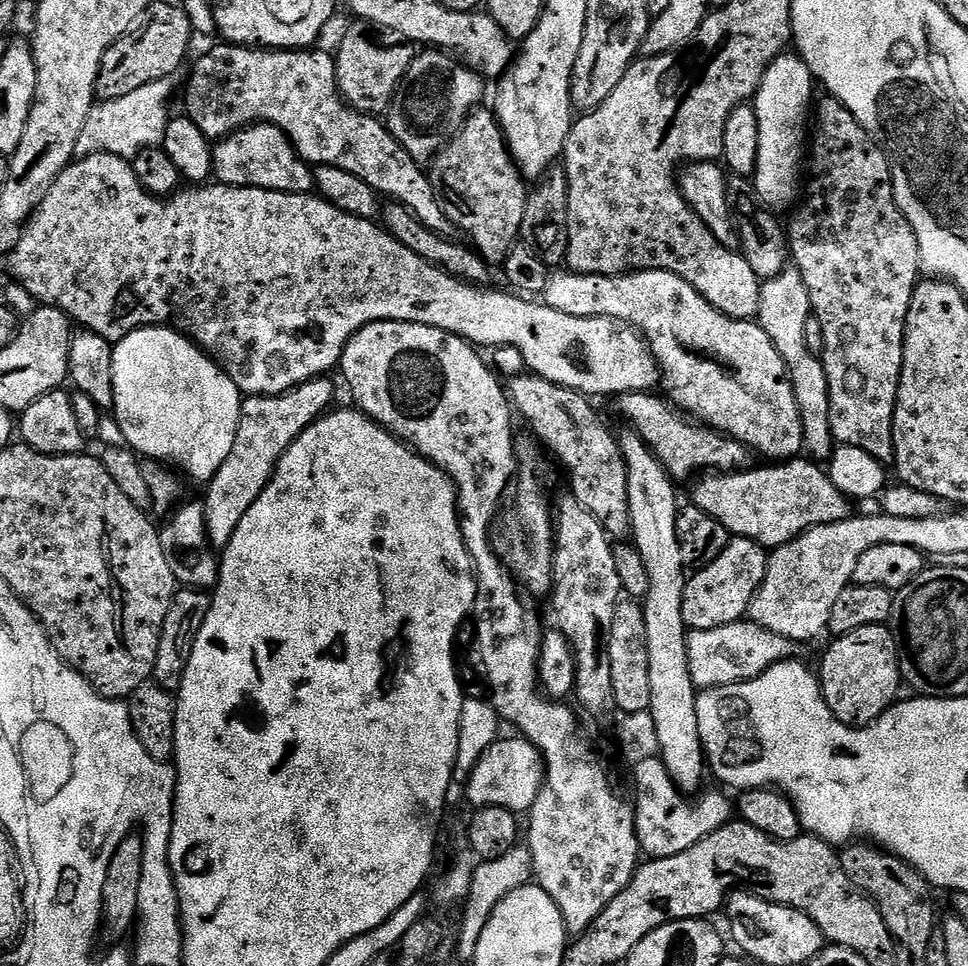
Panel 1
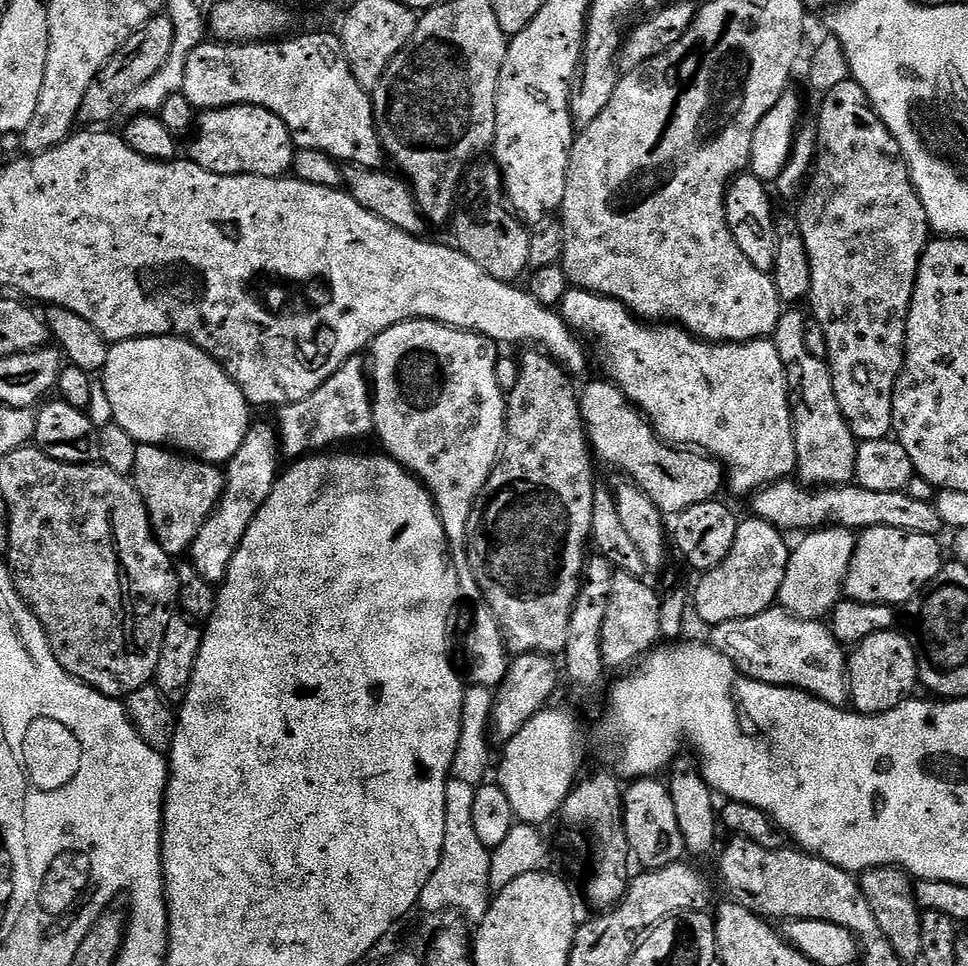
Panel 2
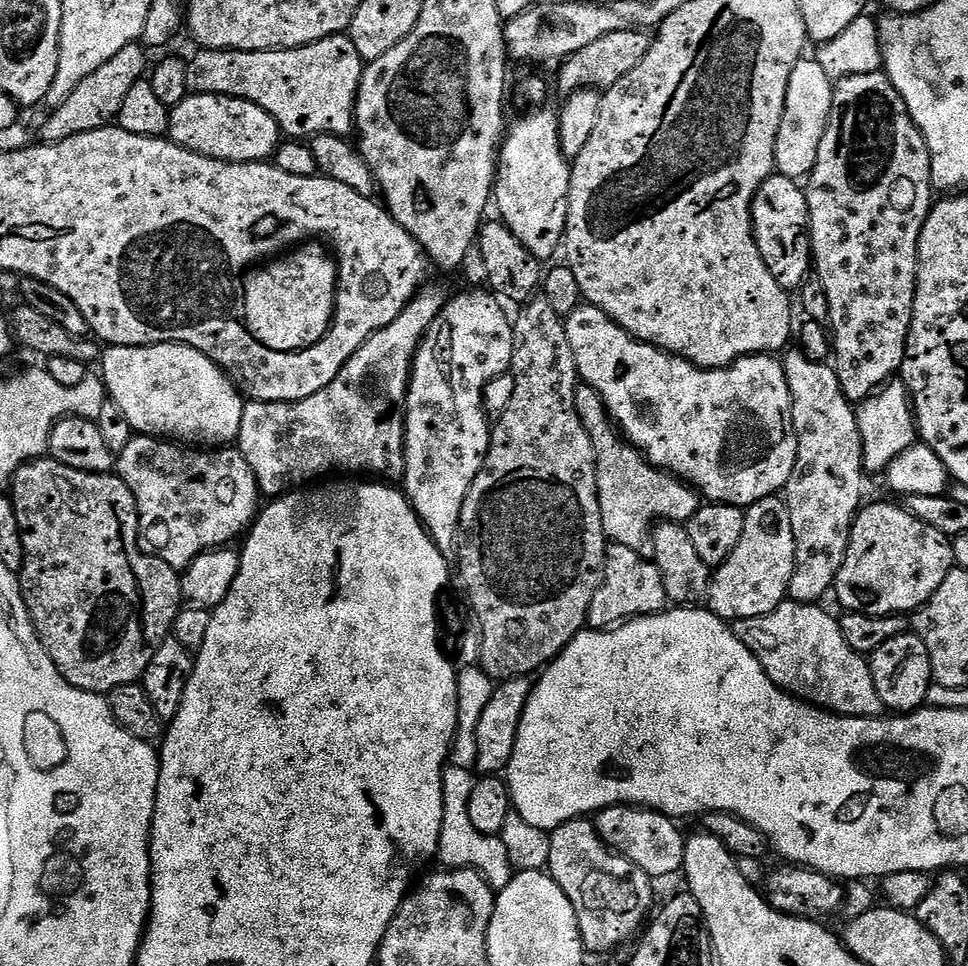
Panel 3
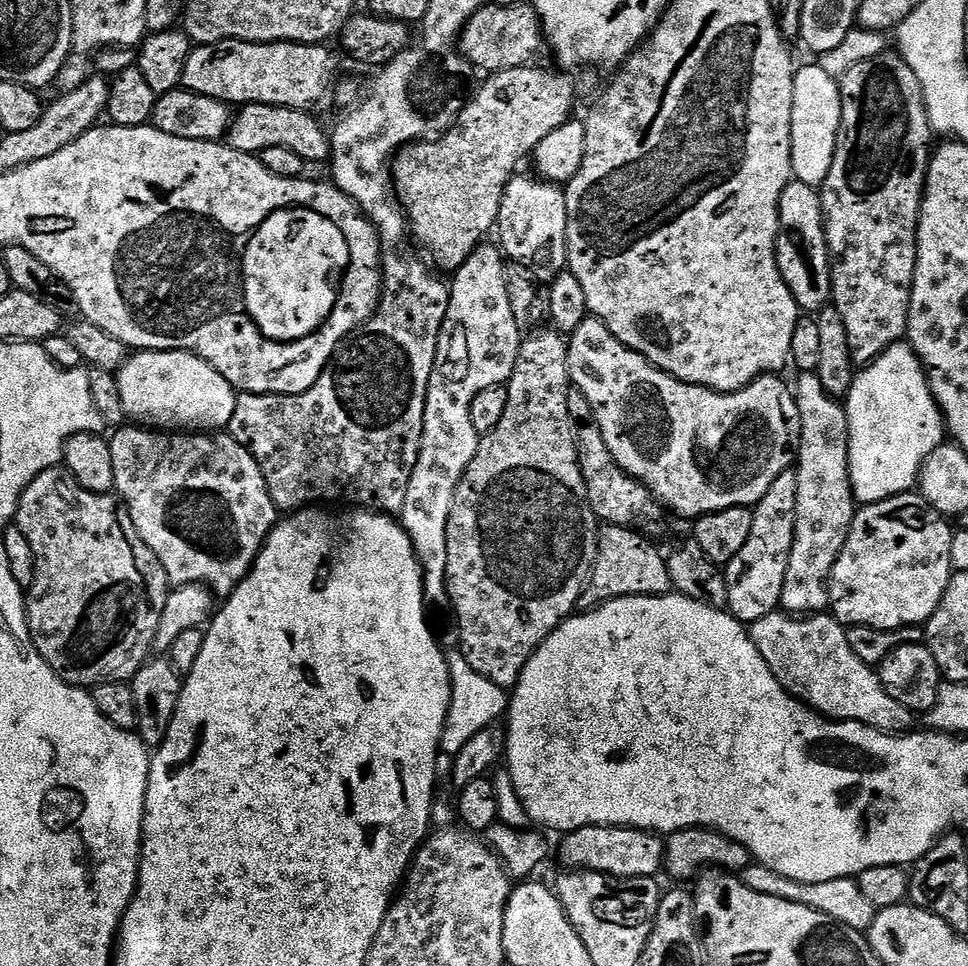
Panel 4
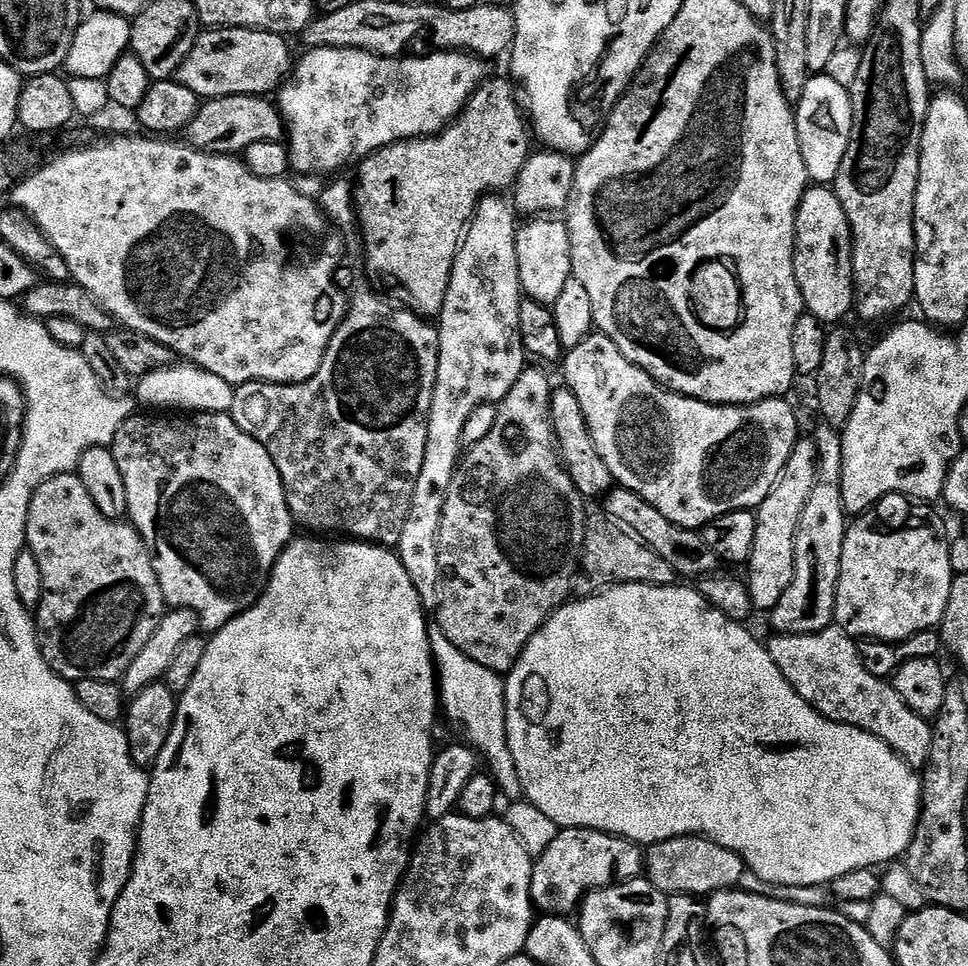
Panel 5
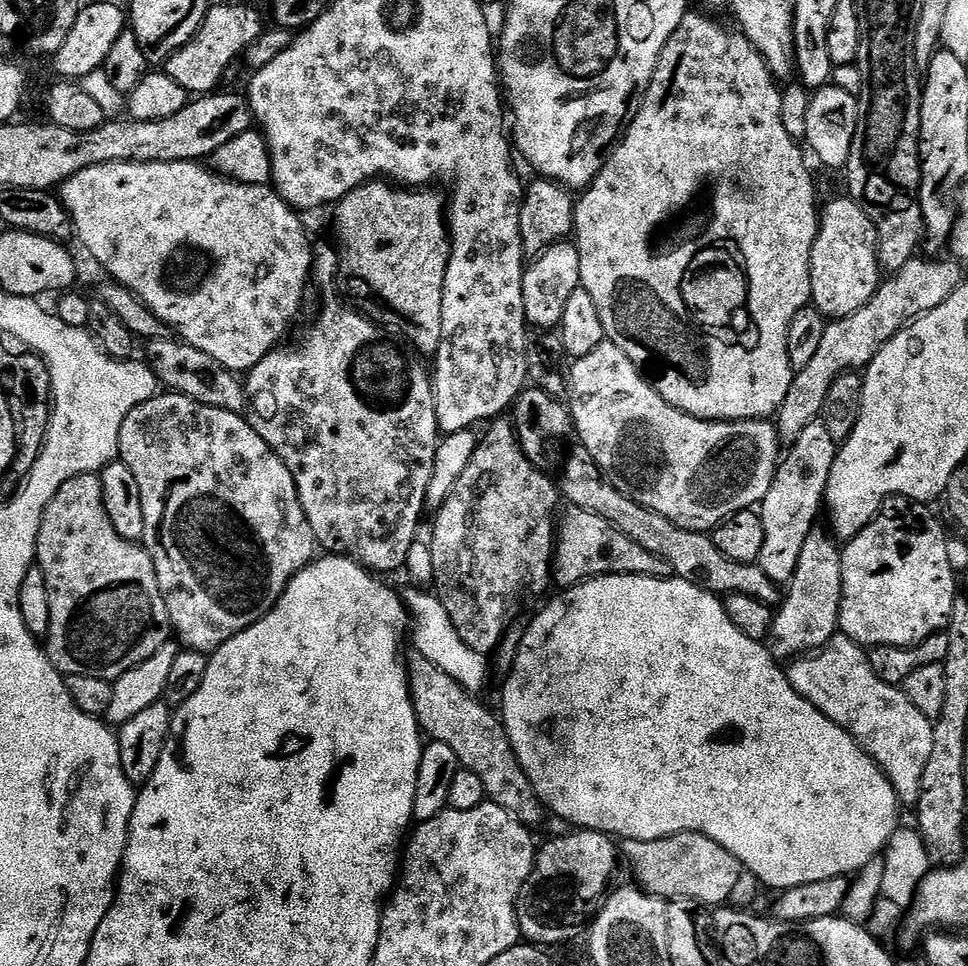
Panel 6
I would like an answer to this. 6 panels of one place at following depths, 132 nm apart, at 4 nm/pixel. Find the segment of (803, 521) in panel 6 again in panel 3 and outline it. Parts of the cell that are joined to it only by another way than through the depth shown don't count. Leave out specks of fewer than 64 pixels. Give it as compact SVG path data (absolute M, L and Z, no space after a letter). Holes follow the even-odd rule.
M779 495L754 502L745 511L742 538L734 546L734 554L712 573L706 601L708 611L725 622L770 614L788 595L795 561L796 539L787 503Z

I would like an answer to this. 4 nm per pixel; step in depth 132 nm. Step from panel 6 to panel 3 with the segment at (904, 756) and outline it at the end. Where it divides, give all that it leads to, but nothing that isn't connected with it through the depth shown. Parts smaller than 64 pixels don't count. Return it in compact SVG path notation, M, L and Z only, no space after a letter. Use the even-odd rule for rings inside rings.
M785 599L770 614L735 621L734 631L742 646L746 646L746 650L750 650L758 662L762 662L762 670L766 670L770 682L774 682L783 692L789 692L796 699L815 704L818 708L835 712L838 716L867 720L883 717L886 709L882 698L878 698L878 690L874 690L874 678L870 674L868 660L846 646L839 619L820 607L824 606L819 603L800 604L797 600Z

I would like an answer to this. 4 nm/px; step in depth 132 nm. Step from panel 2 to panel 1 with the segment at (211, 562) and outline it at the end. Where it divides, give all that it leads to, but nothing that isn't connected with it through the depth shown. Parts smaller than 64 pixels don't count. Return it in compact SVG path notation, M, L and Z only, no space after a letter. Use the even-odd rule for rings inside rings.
M327 375L317 376L277 396L250 396L241 399L238 434L234 438L234 450L230 450L226 462L207 481L208 497L202 503L206 510L206 530L212 547L222 550L234 538L238 522L246 518L250 506L258 502L262 490L276 473L282 454L292 443L333 407L336 388Z

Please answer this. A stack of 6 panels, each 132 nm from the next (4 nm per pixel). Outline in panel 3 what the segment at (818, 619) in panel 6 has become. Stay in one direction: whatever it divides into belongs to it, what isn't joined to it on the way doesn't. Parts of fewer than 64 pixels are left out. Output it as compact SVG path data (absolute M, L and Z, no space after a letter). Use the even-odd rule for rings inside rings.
M799 350L785 351L782 363L792 395L792 421L798 442L794 470L786 489L790 526L794 526L796 539L796 561L787 599L815 604L833 591L850 546L852 524L864 496L864 451L856 408L846 398L835 367L828 362L814 362Z

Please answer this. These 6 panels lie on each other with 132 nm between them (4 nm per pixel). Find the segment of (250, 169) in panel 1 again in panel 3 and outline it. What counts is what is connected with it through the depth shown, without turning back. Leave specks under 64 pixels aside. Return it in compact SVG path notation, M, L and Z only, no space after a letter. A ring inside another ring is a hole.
M193 92L168 114L167 139L194 154L235 164L259 164L275 157L282 143L278 122L262 106L233 96Z

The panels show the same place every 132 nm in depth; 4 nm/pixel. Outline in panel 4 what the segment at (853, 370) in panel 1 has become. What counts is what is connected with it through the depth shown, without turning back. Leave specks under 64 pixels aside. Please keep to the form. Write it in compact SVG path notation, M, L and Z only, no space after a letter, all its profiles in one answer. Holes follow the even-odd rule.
M888 50L868 61L858 63L848 73L841 76L838 83L842 98L842 122L838 130L838 142L834 150L830 174L826 174L823 185L819 189L820 205L824 211L824 233L828 243L828 253L832 255L832 298L830 304L831 307L838 310L838 314L842 314L842 323L846 326L846 342L850 342L853 365L867 366L877 360L888 347L901 343L908 335L910 294L916 269L916 231L920 225L920 203L924 197L924 179L928 177L928 162L930 149L934 144L934 133L931 126L928 125L922 86L918 82L918 78L914 78L914 70L910 70L910 66L906 66L906 62L895 51Z

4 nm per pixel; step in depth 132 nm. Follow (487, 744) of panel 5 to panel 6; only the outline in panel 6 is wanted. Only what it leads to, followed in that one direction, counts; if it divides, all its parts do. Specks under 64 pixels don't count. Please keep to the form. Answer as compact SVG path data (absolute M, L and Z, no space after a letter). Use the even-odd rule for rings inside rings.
M408 582L400 593L410 617L411 647L419 650L430 662L434 662L438 670L444 670L450 678L454 678L454 682L461 684L467 692L480 694L488 680L489 661L482 654L478 654L478 650L470 650L470 646L466 646L462 638L458 638L458 630L454 630L454 622L450 622L450 614L446 614L446 606L442 606L435 591L425 590L415 583Z

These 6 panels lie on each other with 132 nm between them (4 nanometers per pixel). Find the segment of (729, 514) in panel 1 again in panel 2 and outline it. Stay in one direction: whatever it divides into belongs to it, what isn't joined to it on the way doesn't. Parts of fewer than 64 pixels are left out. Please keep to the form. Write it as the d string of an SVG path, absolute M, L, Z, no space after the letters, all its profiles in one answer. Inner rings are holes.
M792 478L777 480L751 497L751 515L770 522L785 534L819 530L825 526L863 530L890 526L890 530L910 530L918 534L941 535L946 526L940 521L935 503L911 496L911 491L866 490L855 482L835 486L805 486ZM796 483L796 484L795 484ZM804 528L804 529L803 529Z

